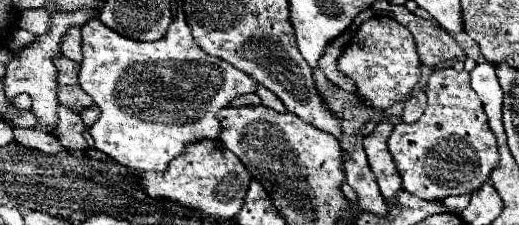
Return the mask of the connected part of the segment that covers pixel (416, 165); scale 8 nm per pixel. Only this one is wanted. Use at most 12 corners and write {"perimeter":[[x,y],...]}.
{"perimeter":[[435,69],[389,151],[405,191],[477,191],[495,135],[469,71]]}

